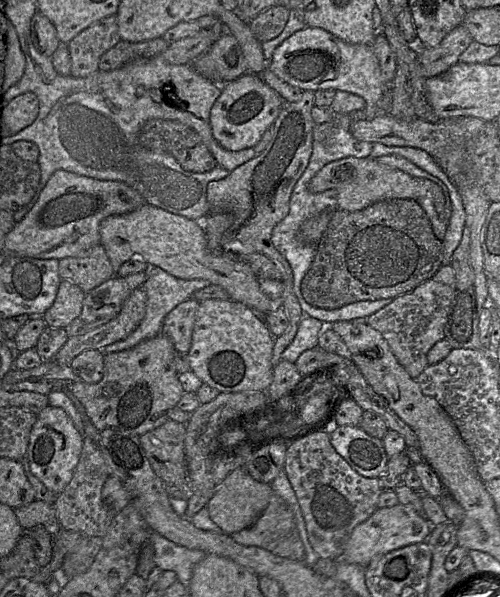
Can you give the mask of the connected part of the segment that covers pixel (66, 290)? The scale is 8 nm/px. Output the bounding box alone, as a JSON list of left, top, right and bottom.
[42,280,86,328]

